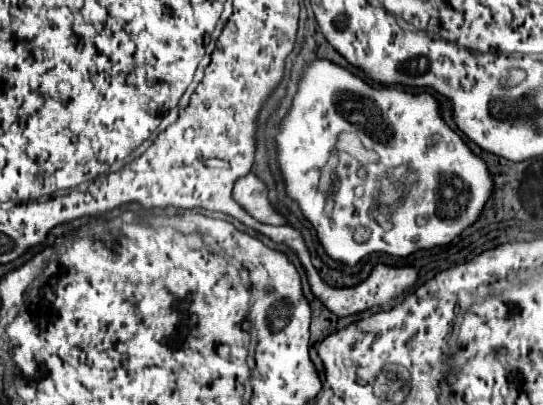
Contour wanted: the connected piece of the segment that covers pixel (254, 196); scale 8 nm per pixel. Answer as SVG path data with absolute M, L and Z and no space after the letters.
M248 174L240 180L236 180L234 190L232 190L232 198L254 218L260 220L262 224L272 224L272 226L280 226L286 220L274 212L274 208L268 202L266 196L266 186L262 180L258 180L254 174Z

